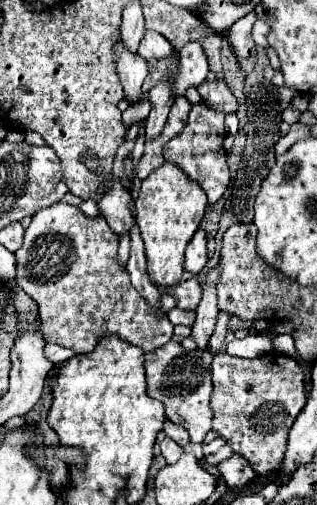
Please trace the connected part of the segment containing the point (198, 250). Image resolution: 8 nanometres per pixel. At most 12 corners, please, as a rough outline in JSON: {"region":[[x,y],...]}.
{"region":[[199,228],[187,244],[183,268],[199,274],[207,262],[207,240]]}

